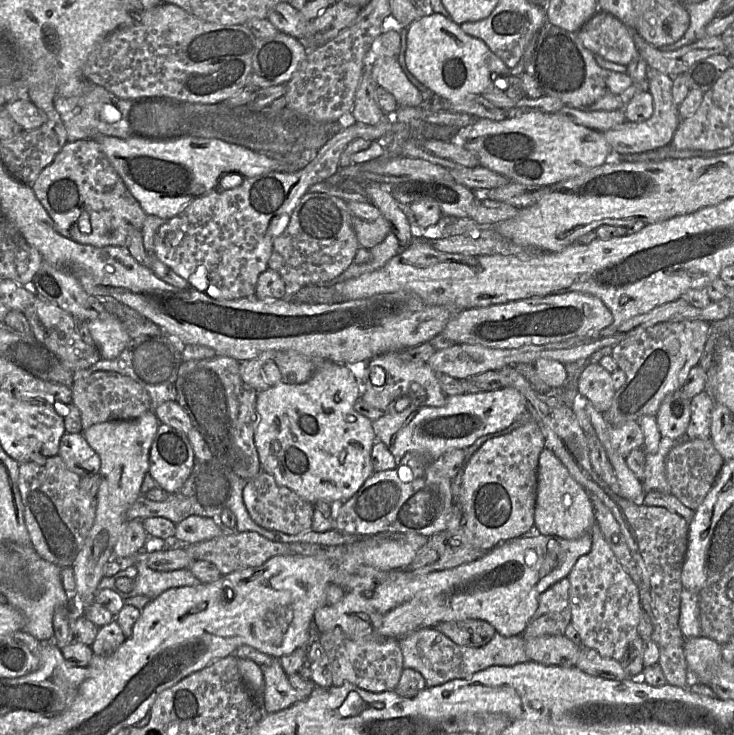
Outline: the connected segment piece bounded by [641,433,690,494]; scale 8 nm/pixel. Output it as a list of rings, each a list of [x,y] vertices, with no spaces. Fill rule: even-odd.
[[[686,433],[678,439],[662,437],[658,451],[654,454],[645,454],[645,478],[641,482],[646,493],[659,491],[661,493],[671,494],[665,468],[666,457],[673,448],[688,441],[690,439]]]

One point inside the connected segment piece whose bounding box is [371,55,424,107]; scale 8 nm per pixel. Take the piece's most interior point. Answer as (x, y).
(386, 71)

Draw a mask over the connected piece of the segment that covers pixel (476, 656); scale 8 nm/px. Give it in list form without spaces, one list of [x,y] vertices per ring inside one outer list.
[[[422,628],[403,636],[398,643],[404,668],[419,672],[427,687],[439,686],[455,679],[466,679],[490,666],[513,666],[529,660],[522,635],[502,636],[496,633],[484,646],[466,647],[455,644],[436,628]]]

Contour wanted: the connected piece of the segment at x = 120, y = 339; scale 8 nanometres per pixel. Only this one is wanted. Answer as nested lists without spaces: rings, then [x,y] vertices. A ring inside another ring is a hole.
[[[116,316],[87,321],[87,325],[104,360],[117,358],[132,339]]]

